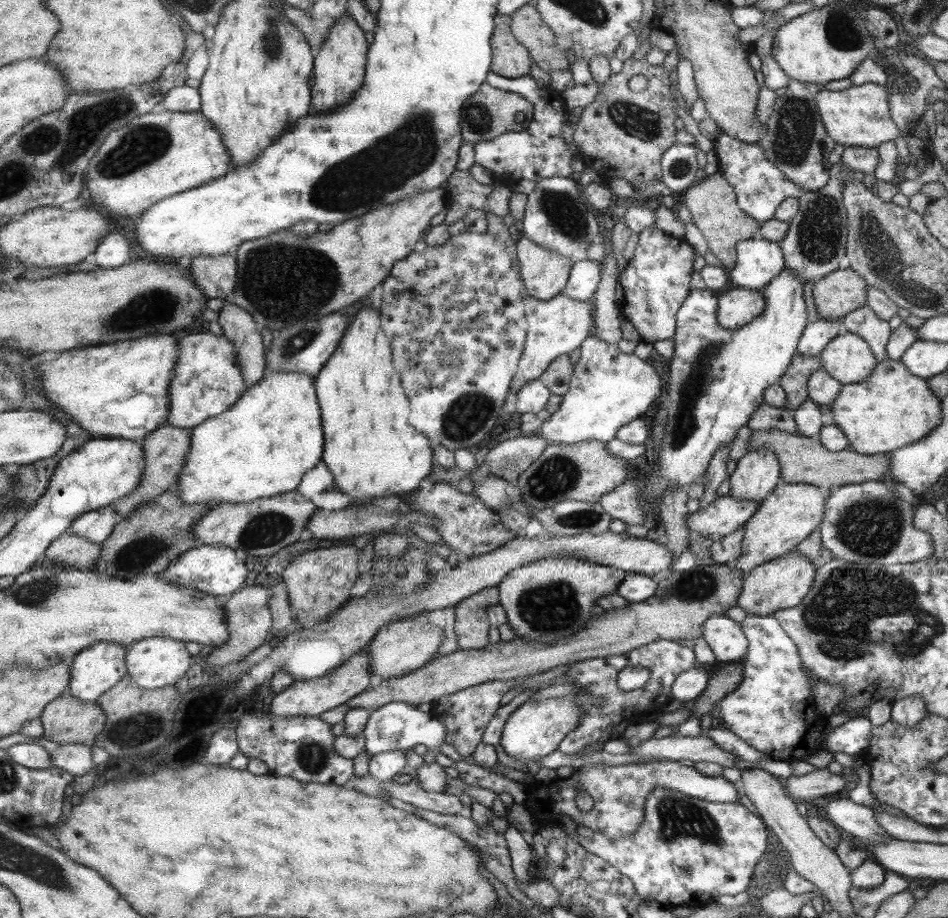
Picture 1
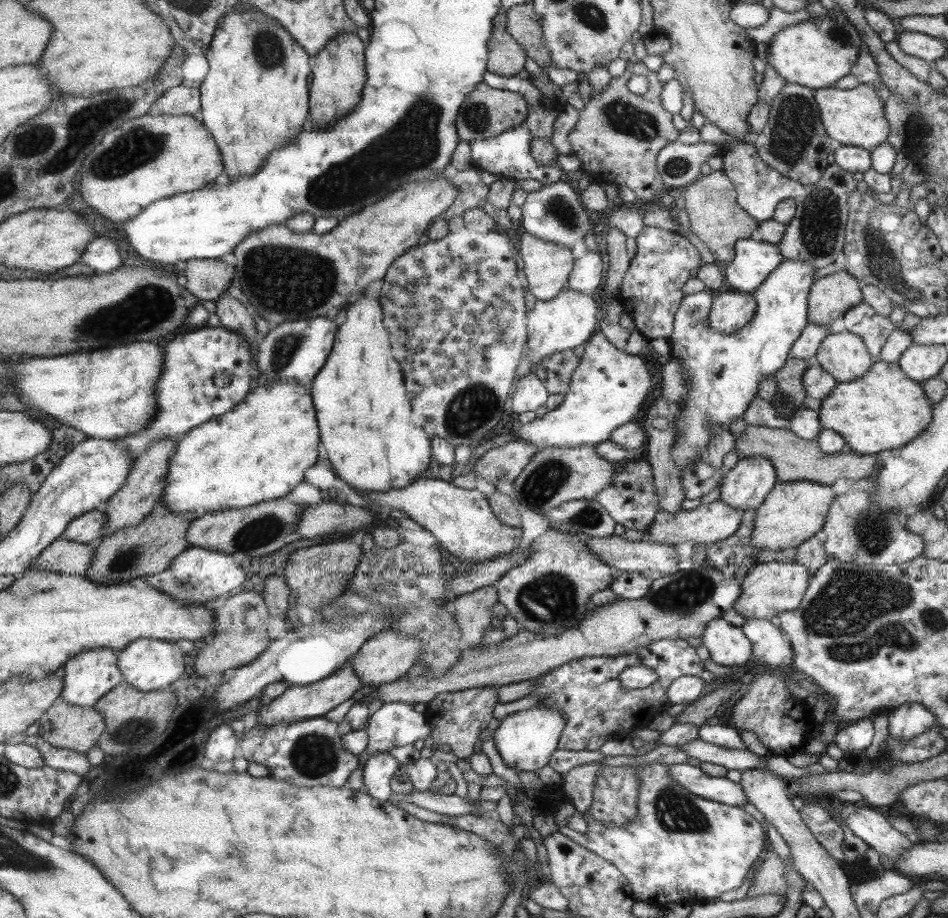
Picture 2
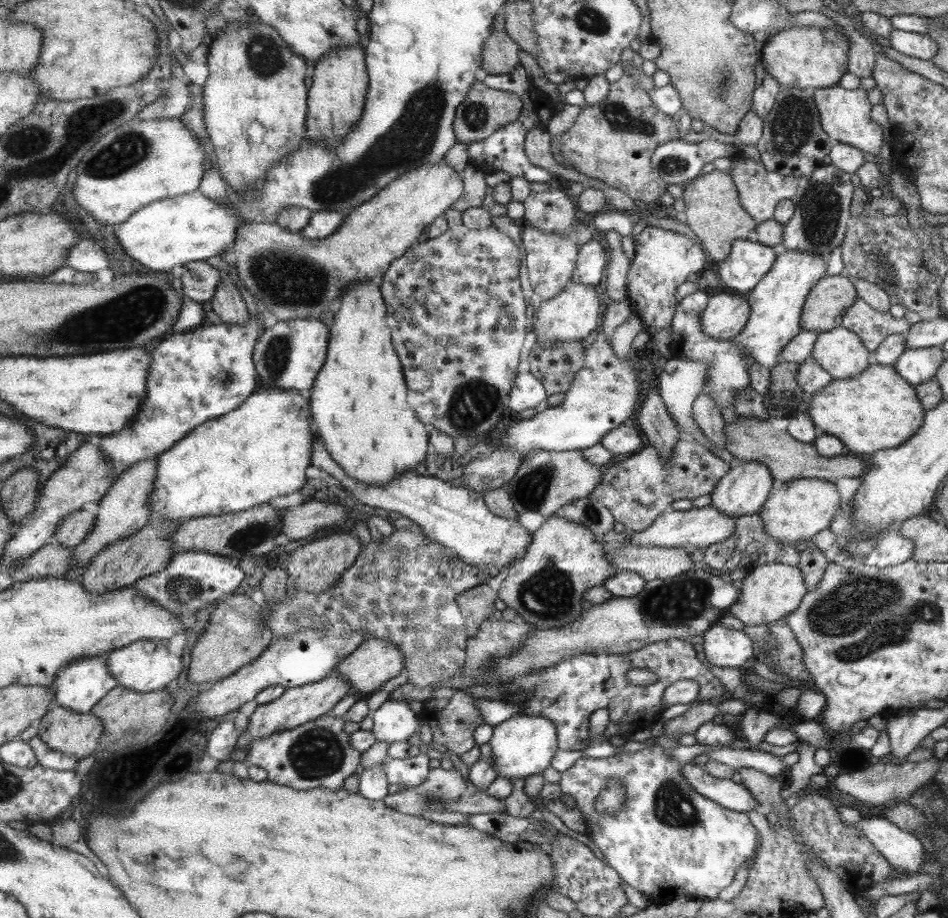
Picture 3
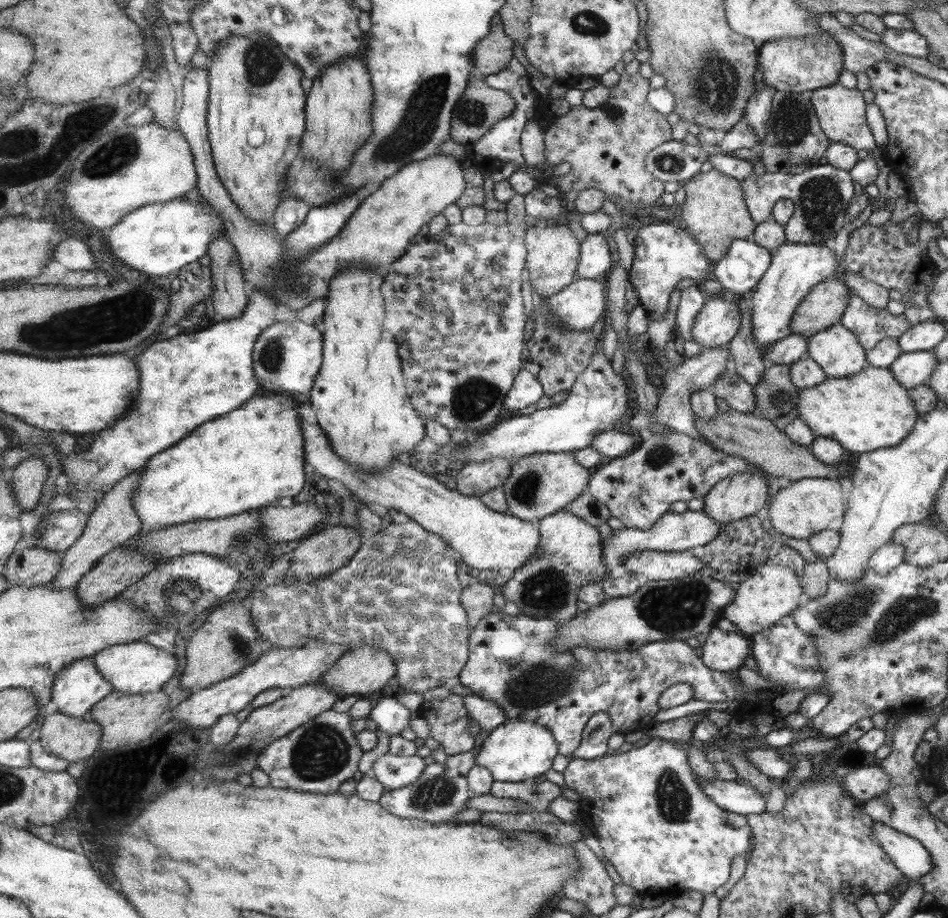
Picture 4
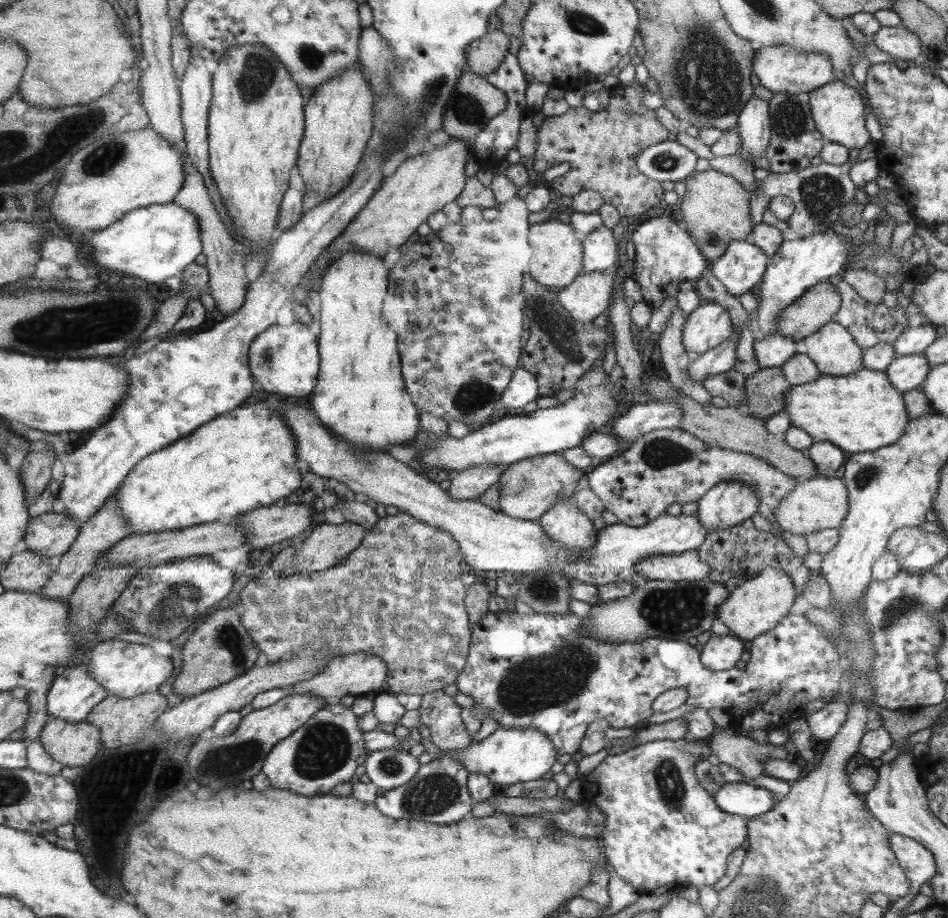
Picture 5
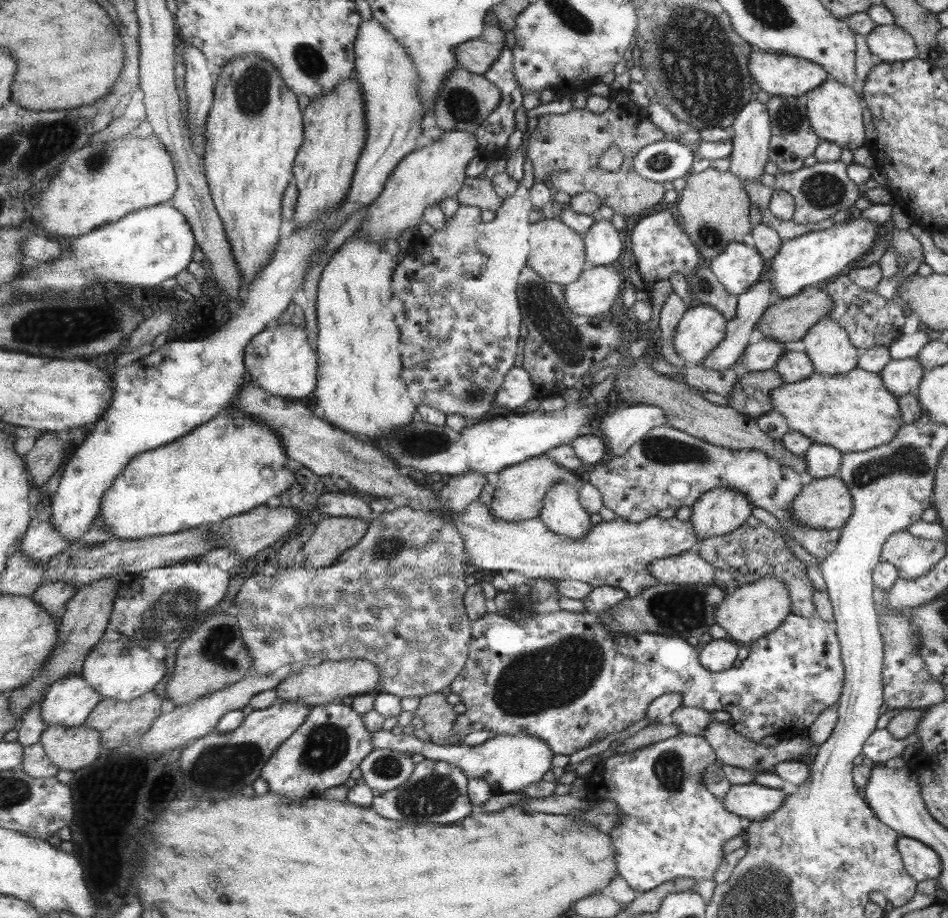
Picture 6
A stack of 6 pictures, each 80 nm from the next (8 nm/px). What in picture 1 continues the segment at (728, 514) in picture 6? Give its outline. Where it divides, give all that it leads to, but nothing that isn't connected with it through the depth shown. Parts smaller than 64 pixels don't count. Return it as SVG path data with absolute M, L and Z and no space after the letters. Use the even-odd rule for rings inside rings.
M752 450L736 463L727 480L733 498L760 503L777 486L780 464L771 450Z

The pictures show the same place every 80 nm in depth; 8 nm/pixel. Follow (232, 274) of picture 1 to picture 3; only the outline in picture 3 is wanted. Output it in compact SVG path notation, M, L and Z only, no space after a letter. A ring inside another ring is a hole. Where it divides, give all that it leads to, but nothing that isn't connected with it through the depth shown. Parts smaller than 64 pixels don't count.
M205 261L188 262L182 265L181 294L193 302L211 301L220 282L220 271Z

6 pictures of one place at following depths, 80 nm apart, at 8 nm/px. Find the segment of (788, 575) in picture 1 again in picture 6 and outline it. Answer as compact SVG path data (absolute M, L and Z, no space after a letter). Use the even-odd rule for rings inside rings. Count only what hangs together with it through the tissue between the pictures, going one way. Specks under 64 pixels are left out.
M766 576L755 582L737 586L731 595L727 595L725 601L717 606L716 623L725 630L726 636L731 641L747 646L764 634L772 633L784 622L791 608L792 604L789 603L788 590L784 587L784 582L774 576Z

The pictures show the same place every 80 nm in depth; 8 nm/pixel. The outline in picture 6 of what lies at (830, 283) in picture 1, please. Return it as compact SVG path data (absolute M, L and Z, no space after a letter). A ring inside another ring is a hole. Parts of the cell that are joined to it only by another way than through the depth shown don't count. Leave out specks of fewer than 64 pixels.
M822 284L807 286L796 295L777 299L764 309L759 322L754 324L755 334L781 343L799 341L821 318L827 317L831 308L832 299L824 291Z

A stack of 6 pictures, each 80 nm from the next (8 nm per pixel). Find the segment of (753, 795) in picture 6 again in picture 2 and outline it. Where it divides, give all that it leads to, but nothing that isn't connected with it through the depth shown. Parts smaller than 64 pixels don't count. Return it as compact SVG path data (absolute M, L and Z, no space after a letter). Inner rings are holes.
M686 763L668 766L668 775L685 790L706 801L719 802L724 806L742 808L746 804L744 791L739 784L726 777L714 777L700 767Z

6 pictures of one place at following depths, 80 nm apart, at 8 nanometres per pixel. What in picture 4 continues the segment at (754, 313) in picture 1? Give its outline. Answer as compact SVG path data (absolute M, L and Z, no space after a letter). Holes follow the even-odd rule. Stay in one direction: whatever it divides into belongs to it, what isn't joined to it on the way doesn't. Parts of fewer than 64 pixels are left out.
M728 296L706 298L693 322L693 336L701 349L728 344L741 326L740 310Z

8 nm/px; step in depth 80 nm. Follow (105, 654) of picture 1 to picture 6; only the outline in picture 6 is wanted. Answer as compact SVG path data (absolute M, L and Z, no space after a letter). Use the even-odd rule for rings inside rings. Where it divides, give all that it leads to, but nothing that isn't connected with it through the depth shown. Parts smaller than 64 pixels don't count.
M81 674L66 676L52 684L44 696L42 702L43 720L47 728L49 726L83 726L103 699L104 697L91 688Z

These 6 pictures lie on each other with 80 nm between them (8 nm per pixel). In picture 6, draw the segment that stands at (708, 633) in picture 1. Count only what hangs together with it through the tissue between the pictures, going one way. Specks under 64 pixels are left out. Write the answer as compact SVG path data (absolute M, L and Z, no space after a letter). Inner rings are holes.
M712 639L701 644L700 665L705 670L721 672L732 667L739 644L730 639Z

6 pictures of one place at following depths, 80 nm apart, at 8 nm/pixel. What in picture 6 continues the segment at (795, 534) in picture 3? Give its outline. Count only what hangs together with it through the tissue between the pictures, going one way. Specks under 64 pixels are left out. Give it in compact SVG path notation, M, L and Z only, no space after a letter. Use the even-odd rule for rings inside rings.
M836 476L813 478L792 501L788 515L798 523L825 530L841 529L852 516L852 495Z

